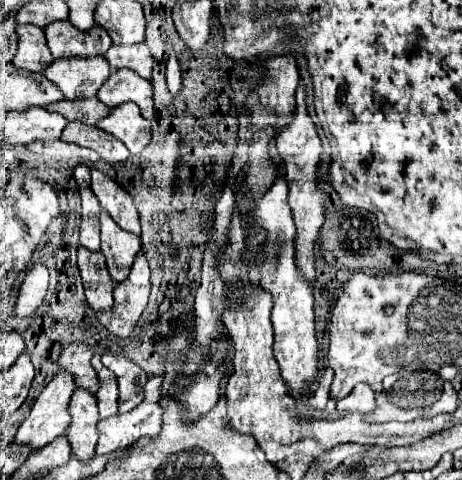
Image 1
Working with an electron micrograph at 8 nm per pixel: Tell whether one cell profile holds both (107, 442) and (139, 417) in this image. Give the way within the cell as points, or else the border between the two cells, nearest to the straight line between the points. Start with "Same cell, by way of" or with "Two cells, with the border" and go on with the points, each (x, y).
Same cell, by way of (123, 426)

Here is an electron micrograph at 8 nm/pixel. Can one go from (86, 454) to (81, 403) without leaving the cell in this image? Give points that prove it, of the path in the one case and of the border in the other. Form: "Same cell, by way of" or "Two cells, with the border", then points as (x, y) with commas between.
Same cell, by way of (77, 413)

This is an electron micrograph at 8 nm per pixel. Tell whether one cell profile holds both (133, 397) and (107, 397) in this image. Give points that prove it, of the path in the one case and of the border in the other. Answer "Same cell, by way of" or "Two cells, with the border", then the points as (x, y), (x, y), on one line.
Two cells, with the border (101, 355), (102, 364), (108, 370), (114, 372), (115, 377), (117, 378), (119, 390), (118, 414)

